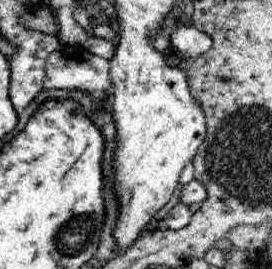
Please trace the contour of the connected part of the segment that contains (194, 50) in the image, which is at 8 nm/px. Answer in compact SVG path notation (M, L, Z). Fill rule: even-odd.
M181 26L170 36L170 45L186 60L194 59L210 49L211 35L196 29L194 26Z

